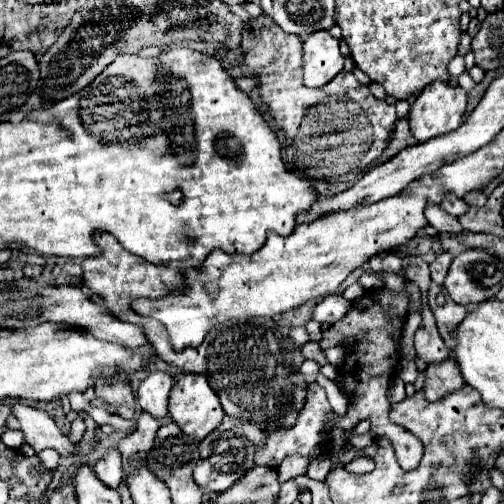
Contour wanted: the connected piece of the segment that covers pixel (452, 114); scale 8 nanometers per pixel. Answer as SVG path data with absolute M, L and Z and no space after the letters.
M446 82L428 84L424 92L410 106L408 122L414 138L424 142L428 138L456 130L466 112L466 90L450 88Z

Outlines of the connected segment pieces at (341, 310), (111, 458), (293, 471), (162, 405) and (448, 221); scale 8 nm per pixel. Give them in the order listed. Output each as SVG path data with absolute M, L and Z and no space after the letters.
M334 294L334 296L326 296L322 302L316 304L314 312L312 312L312 320L320 322L320 324L334 324L336 320L340 320L348 310L348 300Z
M114 448L106 450L106 454L94 464L94 470L96 470L96 476L100 476L100 480L104 480L104 484L110 484L110 488L118 488L118 484L124 478L122 454Z
M299 454L285 457L279 468L277 468L279 484L281 485L298 475L306 474L309 463L308 458L304 458Z
M150 372L150 376L140 382L136 400L142 410L150 412L154 418L162 418L166 414L170 388L172 376L168 372Z
M428 204L426 210L426 220L430 226L434 226L438 232L450 232L450 234L458 234L462 232L458 220L454 216L450 216L440 204Z

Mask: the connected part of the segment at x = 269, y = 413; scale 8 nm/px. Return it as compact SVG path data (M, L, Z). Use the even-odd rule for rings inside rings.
M250 318L242 322L226 322L204 338L196 348L186 348L184 352L174 352L168 344L168 334L160 322L144 324L144 332L156 350L156 356L182 372L204 374L208 384L218 394L224 412L258 424L260 428L288 426L296 418L300 406L306 398L306 382L298 372L304 358L298 346L276 326L272 318Z

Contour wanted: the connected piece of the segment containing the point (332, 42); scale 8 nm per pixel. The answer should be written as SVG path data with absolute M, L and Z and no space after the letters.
M328 30L312 32L304 40L304 54L302 54L302 72L304 84L310 88L324 86L336 72L342 70L344 58L338 48L338 40L328 34Z

